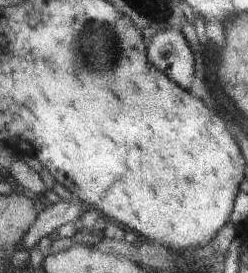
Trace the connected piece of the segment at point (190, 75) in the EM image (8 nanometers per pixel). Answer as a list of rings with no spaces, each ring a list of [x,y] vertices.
[[[181,29],[157,32],[150,44],[150,61],[164,73],[170,73],[184,89],[192,89],[196,81],[196,57]]]

